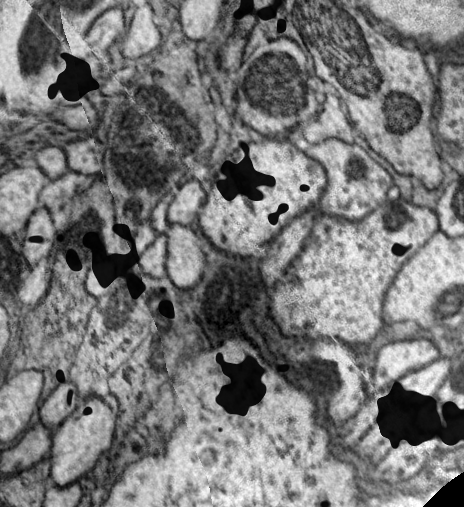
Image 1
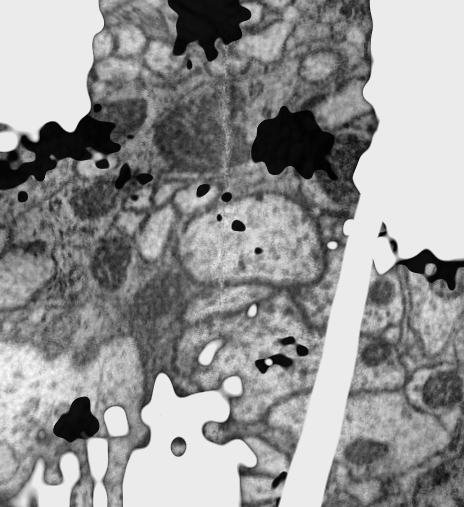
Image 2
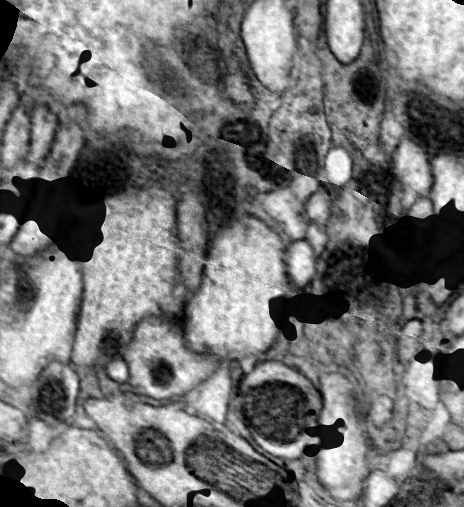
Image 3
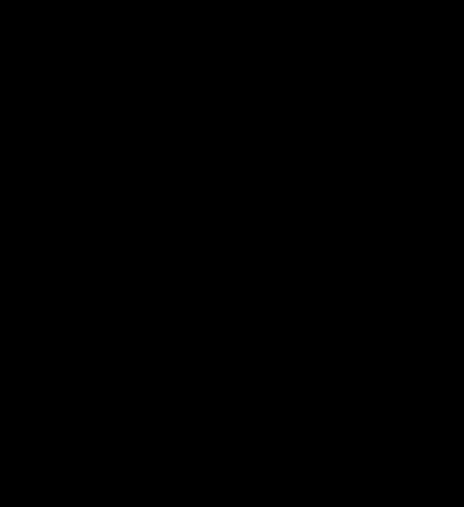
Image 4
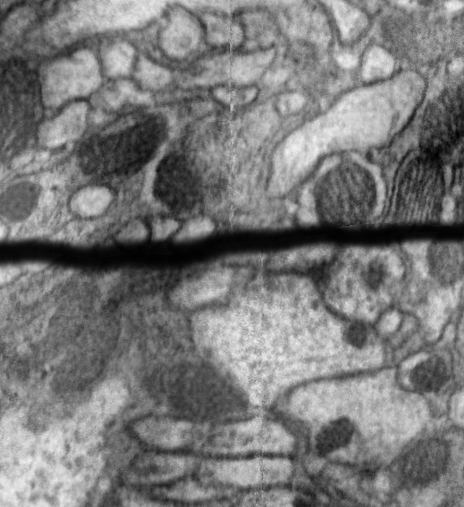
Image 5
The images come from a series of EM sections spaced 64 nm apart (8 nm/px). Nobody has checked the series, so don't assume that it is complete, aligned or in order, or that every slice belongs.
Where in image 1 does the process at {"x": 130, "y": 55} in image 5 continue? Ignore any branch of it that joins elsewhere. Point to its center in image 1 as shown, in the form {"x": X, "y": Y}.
{"x": 52, "y": 160}

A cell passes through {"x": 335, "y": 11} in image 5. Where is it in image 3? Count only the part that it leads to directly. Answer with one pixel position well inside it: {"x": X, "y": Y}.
{"x": 460, "y": 470}

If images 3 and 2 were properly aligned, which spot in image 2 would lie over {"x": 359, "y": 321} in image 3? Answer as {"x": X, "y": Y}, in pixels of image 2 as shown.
{"x": 229, "y": 122}

